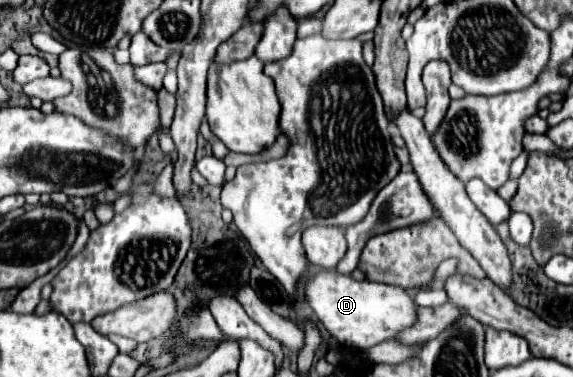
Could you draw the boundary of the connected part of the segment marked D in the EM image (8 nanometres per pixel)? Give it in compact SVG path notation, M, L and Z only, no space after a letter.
M320 270L314 274L304 284L304 298L328 334L334 336L342 346L354 350L366 350L390 340L396 336L396 332L400 332L400 328L408 328L408 324L416 320L416 306L406 290L370 280L354 280L350 274L340 274L336 270Z

